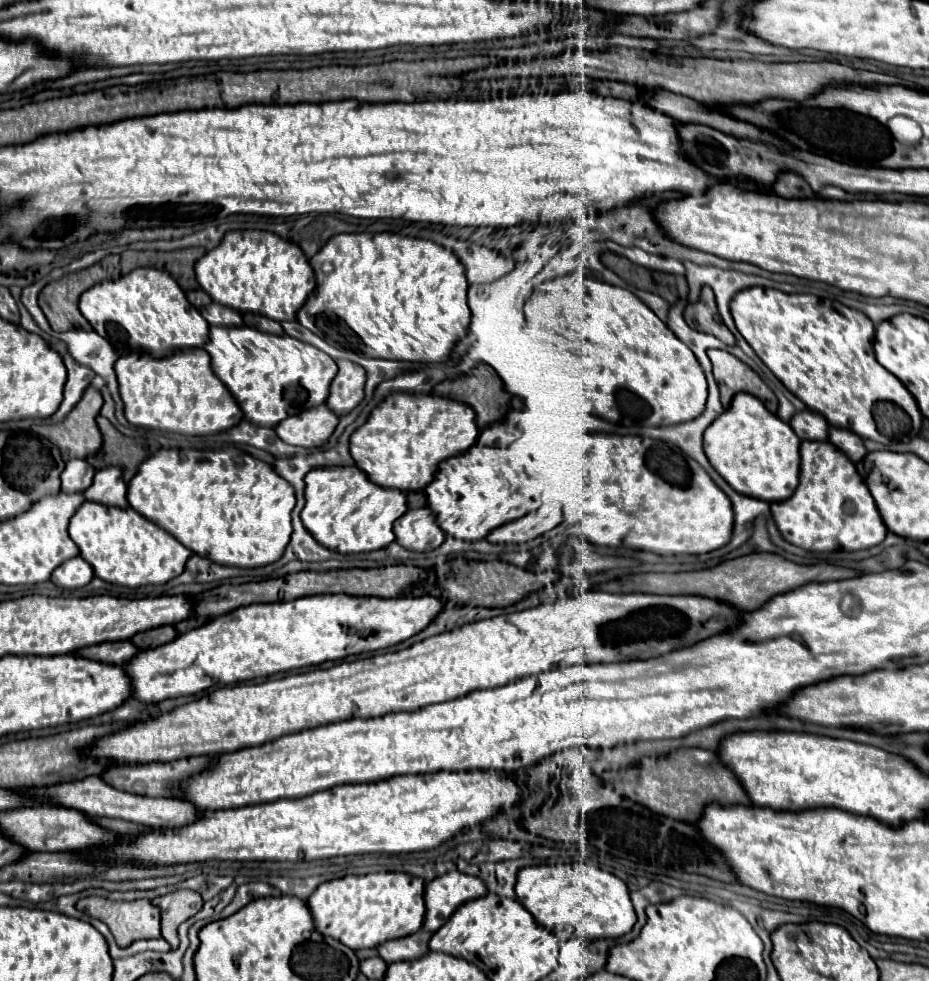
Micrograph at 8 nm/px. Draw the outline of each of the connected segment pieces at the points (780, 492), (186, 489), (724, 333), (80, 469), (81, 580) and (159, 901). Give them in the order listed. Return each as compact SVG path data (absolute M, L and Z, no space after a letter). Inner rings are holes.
M745 392L737 394L731 402L731 408L725 410L707 430L703 438L703 448L713 464L713 468L741 494L757 496L765 502L781 502L789 498L797 484L799 484L799 444L801 440L797 434L789 428L787 422L783 422L779 416L771 414L755 396L749 396Z
M161 448L137 468L127 500L133 510L167 530L185 548L225 566L259 568L277 562L293 532L293 488L269 464L237 448Z
M709 286L701 292L701 298L695 304L685 306L685 322L693 330L713 334L725 344L735 344L735 336L729 332L729 328L725 328L725 324L721 324L721 316L717 316L715 296Z
M73 458L65 464L65 470L61 472L61 488L65 492L83 492L91 484L93 472L93 466L89 466L85 460Z
M81 556L67 560L51 574L51 582L61 588L81 588L91 580L93 580L93 568Z
M175 890L167 896L155 898L153 904L161 908L163 938L171 944L171 948L177 948L179 946L179 934L177 934L179 924L189 920L201 910L203 898L199 892L193 892L193 890Z

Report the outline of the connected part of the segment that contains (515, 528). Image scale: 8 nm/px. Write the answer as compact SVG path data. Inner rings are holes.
M541 506L535 512L529 512L525 518L511 520L509 524L503 524L501 528L495 528L489 532L487 540L493 544L521 544L529 542L547 530L555 528L561 522L561 506Z

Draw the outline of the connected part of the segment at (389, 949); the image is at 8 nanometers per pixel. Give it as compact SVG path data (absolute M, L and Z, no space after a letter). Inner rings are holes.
M419 930L411 936L389 940L381 944L377 950L387 964L401 962L401 960L417 960L429 952L429 940L431 940L431 932Z

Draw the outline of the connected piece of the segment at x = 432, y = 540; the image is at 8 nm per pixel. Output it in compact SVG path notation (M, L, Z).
M429 508L407 510L395 522L395 542L413 552L429 552L439 548L445 540L445 532L441 532L433 512Z

